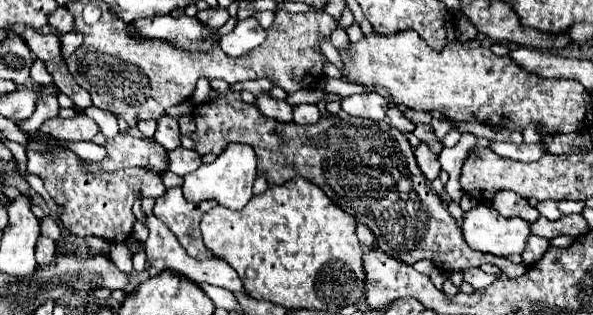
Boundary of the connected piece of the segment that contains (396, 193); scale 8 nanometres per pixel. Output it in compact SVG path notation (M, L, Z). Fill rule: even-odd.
M234 91L200 105L194 111L194 121L196 131L192 139L200 155L220 155L228 143L250 145L258 159L256 171L266 177L270 187L284 185L294 177L308 179L340 209L372 229L384 253L406 265L430 259L442 271L464 271L482 263L494 263L510 279L524 275L528 269L524 263L514 265L506 257L478 253L466 245L462 229L418 169L408 139L388 121L352 119L352 125L340 125L334 117L322 117L312 127L284 125L262 115L254 105L244 103L240 93Z

